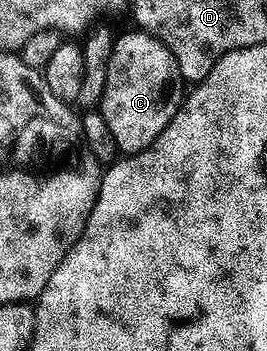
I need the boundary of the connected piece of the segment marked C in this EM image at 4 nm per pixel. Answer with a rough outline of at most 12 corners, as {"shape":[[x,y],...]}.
{"shape":[[119,32],[96,106],[122,155],[148,148],[184,96],[172,51]]}

